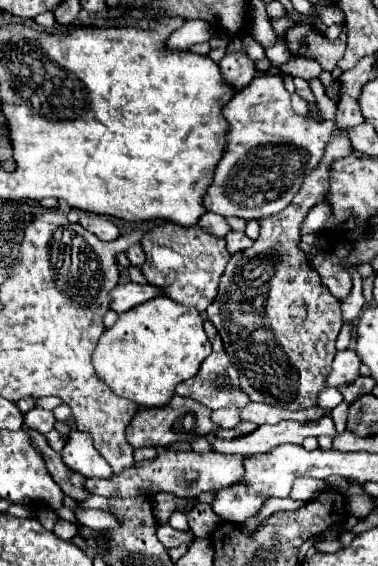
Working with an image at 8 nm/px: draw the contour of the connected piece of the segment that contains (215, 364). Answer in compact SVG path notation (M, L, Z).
M211 353L199 373L175 389L177 395L195 399L209 409L221 409L227 405L245 407L249 397L239 389L239 373L231 365L225 353Z

